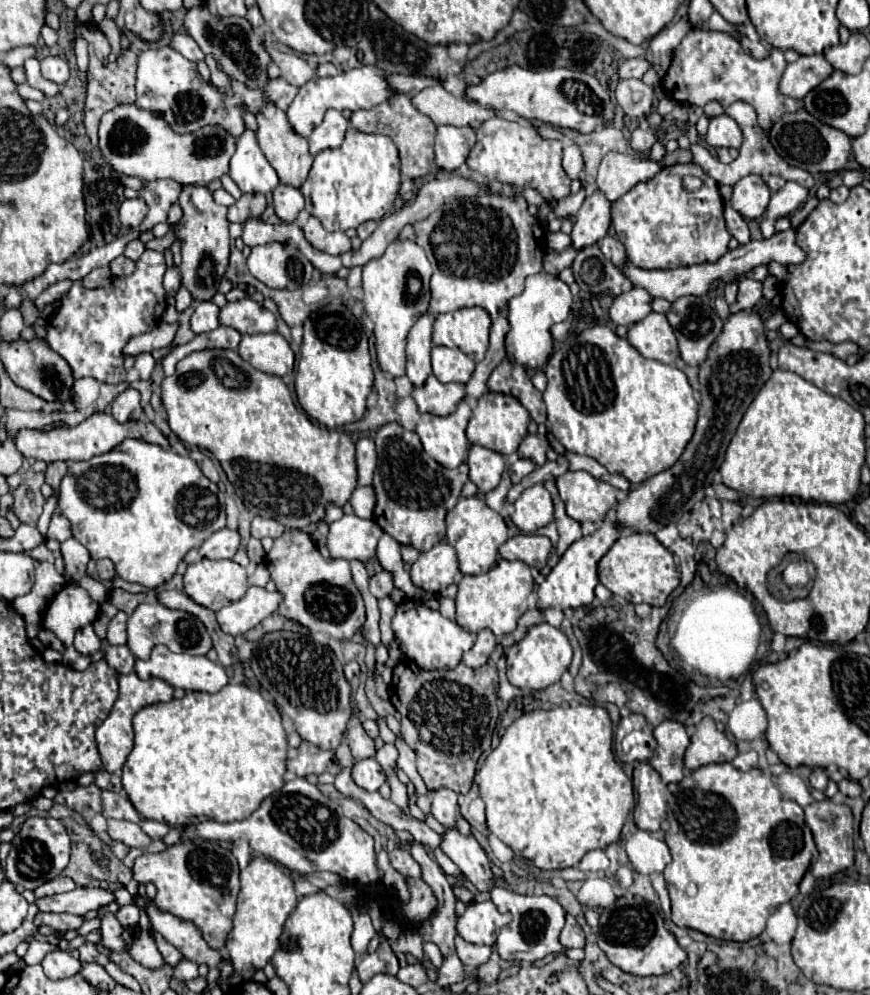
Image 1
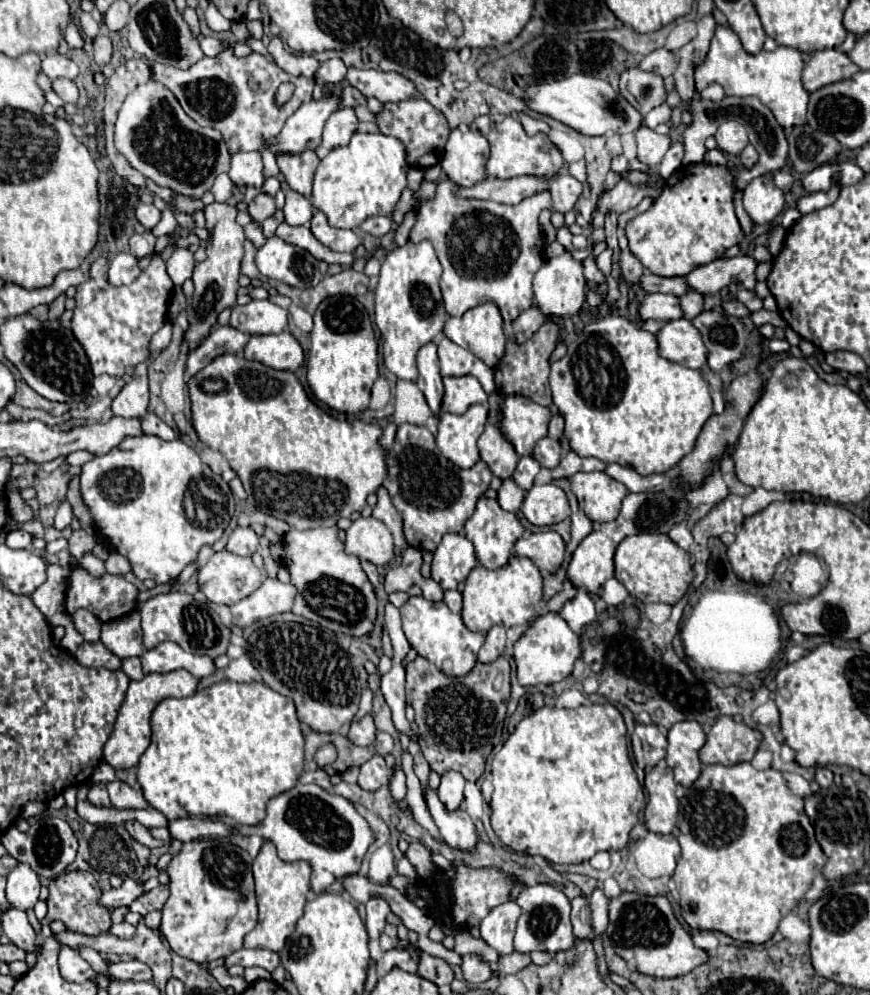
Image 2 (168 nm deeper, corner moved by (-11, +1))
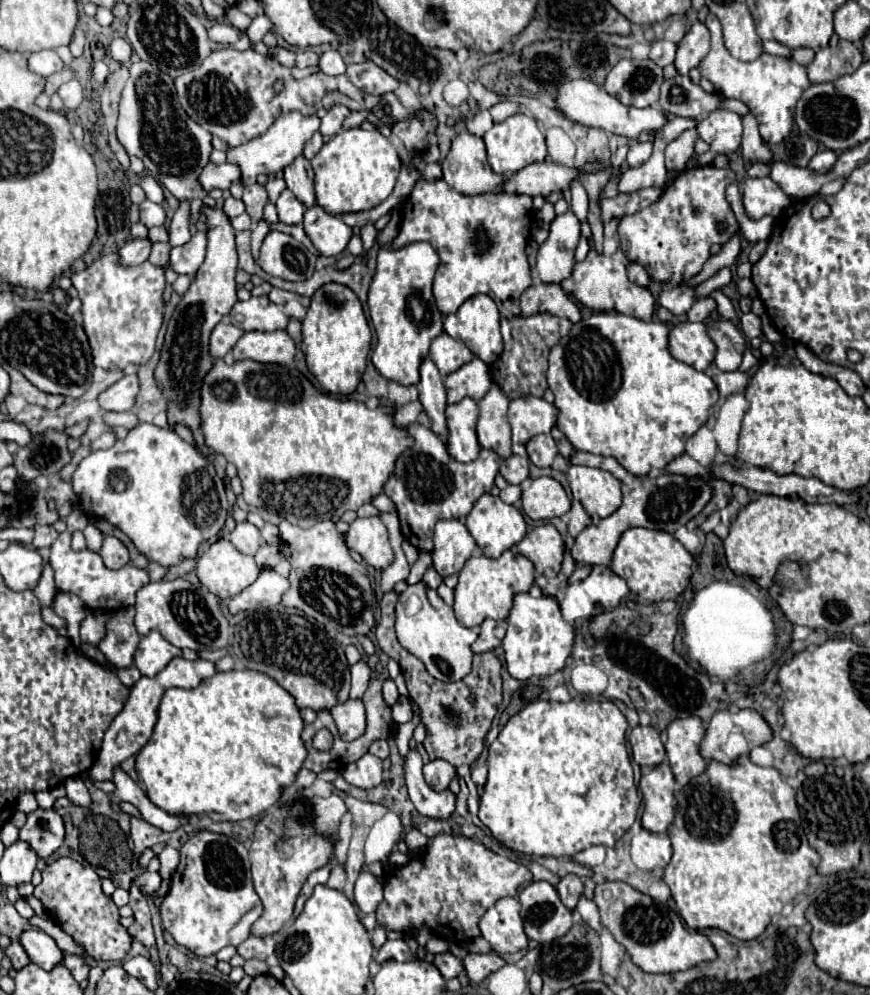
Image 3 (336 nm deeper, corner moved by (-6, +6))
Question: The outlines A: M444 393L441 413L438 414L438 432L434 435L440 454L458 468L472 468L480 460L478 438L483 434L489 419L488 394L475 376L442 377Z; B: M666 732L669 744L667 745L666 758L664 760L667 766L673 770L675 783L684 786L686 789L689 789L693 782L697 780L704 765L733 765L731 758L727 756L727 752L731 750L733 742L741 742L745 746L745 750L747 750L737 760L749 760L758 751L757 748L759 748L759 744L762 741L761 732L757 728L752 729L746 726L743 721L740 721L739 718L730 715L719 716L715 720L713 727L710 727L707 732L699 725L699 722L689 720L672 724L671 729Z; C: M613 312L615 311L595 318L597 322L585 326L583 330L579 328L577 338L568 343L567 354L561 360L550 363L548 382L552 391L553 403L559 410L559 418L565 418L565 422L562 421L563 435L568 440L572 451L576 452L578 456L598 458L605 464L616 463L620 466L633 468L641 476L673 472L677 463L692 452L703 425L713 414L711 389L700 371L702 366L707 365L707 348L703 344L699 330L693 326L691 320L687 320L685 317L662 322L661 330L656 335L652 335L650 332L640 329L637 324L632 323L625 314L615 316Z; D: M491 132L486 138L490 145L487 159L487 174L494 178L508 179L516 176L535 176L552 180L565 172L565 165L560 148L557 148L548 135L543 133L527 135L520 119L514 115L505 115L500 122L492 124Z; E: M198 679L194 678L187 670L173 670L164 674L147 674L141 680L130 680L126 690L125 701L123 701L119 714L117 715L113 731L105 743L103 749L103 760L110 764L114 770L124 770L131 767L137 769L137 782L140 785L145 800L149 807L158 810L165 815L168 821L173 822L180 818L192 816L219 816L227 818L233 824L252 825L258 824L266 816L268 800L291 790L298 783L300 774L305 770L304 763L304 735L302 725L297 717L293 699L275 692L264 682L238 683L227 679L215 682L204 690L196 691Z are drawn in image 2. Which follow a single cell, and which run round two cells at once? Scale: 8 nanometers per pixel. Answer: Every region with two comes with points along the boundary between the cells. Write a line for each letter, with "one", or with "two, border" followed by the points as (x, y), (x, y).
A: two, border (486, 404), (483, 402), (473, 403), (459, 414), (449, 411), (441, 412)
B: two, border (706, 732), (705, 741), (697, 752), (698, 759), (703, 765)
C: two, border (656, 335), (657, 352), (660, 355), (687, 367), (699, 369)
D: one
E: two, border (196, 691), (183, 697), (165, 697), (152, 710), (149, 716), (150, 740), (136, 767)

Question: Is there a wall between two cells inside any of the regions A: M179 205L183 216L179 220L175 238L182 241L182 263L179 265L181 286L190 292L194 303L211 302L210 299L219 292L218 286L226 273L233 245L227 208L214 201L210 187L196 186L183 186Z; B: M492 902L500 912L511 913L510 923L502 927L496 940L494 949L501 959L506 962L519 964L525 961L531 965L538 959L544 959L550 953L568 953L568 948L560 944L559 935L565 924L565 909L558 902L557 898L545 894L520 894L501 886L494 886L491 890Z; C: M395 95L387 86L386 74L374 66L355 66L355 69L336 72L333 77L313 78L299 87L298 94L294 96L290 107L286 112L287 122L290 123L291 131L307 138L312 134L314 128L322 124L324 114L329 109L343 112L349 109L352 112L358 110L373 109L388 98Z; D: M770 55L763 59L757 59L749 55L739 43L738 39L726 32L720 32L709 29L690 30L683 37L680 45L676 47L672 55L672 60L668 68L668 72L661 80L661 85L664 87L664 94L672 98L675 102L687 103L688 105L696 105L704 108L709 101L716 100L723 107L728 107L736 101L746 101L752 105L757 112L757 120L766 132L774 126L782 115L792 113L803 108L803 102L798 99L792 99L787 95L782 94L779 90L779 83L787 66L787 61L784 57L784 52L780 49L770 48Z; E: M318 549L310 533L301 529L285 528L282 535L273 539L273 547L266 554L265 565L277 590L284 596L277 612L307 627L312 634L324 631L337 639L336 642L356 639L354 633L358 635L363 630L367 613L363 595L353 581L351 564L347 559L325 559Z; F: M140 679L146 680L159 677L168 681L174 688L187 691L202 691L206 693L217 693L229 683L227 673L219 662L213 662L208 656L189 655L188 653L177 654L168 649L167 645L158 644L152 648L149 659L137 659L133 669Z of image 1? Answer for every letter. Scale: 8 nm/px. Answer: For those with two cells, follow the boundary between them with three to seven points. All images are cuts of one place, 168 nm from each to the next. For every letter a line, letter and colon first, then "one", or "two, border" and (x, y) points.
A: one
B: one
C: one
D: one
E: one
F: one

